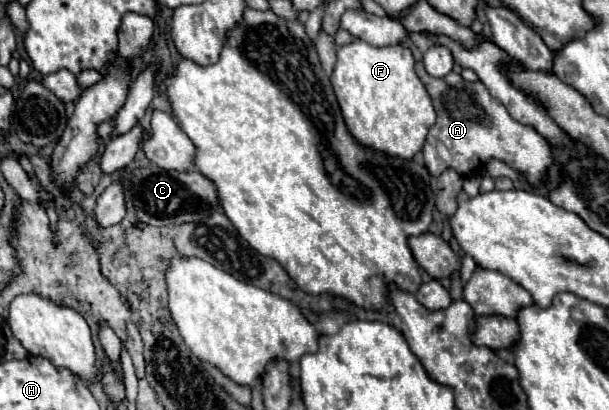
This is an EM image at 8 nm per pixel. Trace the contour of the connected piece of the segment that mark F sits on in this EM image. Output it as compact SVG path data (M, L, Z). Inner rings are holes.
M362 40L344 44L336 52L330 80L344 122L360 144L400 158L412 158L422 148L436 114L426 88L414 72L410 48L404 44L376 48Z

